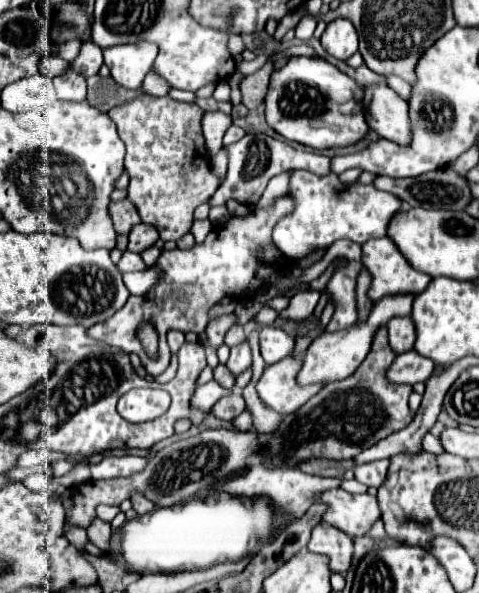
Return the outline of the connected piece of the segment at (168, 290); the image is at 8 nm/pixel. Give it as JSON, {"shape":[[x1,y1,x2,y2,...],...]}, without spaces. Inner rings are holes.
{"shape":[[290,195,276,197,270,203,270,243,268,235,262,231,262,225,256,221,256,217,230,217,224,225,212,227,212,231,206,235,202,243,194,243,190,249,174,249,174,251,162,251,162,255,156,261,156,267,160,269,158,281,140,297,130,295,126,305,116,311,110,319,90,327,86,333,88,337,94,337,96,341,102,341,106,345,118,347,124,353,136,353,140,357,142,367,148,375,156,377,170,365,171,351,166,343,166,335,170,329,178,329,182,333,202,333,208,325,208,313,210,309,222,301,224,297,236,299,236,301,248,301,256,295,258,289,268,285,268,279,272,273,286,269,288,257,276,249,272,241,272,229,278,223,278,217,284,217,294,209,294,199],[142,321,152,321,160,335,160,359,152,361,144,353,142,345,136,339,136,329]]}

